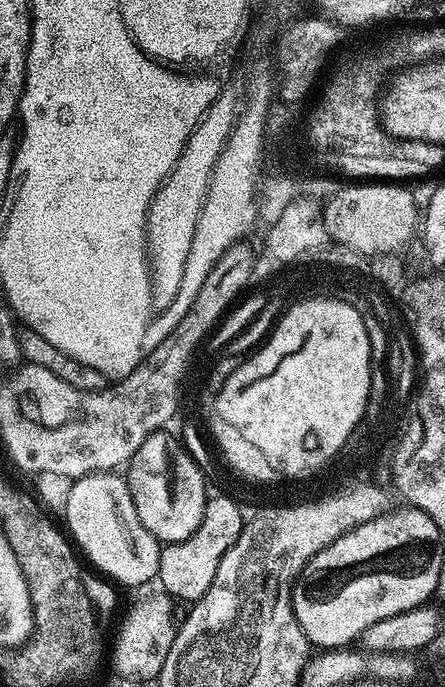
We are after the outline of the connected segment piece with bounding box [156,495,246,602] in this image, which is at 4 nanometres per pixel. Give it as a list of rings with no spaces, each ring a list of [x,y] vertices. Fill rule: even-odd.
[[[209,495],[204,502],[202,510],[202,522],[198,522],[198,530],[190,534],[182,542],[164,544],[160,549],[160,561],[156,571],[156,580],[159,587],[169,596],[179,601],[188,600],[195,602],[200,600],[210,590],[210,582],[214,582],[214,574],[218,574],[218,562],[238,542],[246,523],[246,516],[240,513],[241,505],[231,495]]]

